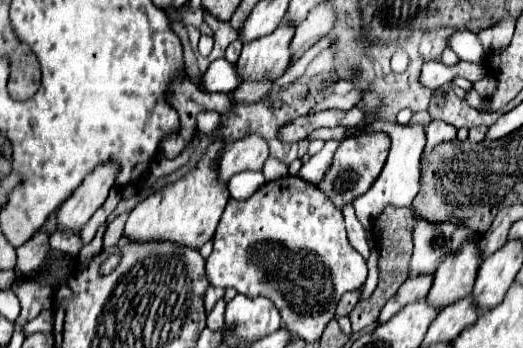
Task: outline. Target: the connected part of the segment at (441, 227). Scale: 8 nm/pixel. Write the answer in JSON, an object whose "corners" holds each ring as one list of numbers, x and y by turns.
{"corners":[[416,220,414,226,414,254,410,260,410,276,418,274,434,274,442,258,456,248,470,236,472,230,464,226,454,226,450,222,444,224,430,224,426,220]]}

